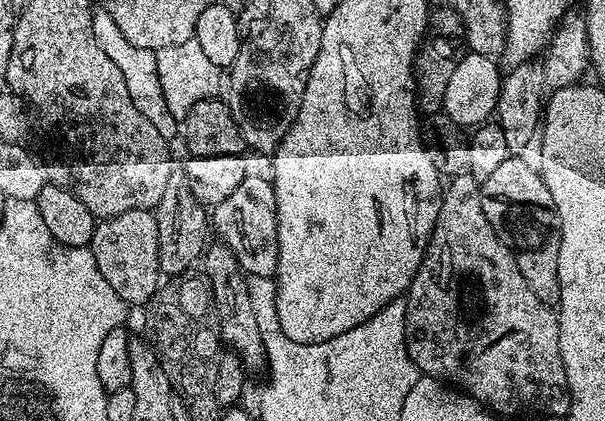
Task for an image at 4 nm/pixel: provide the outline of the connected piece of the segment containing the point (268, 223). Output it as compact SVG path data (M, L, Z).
M247 175L244 183L224 199L224 203L213 206L212 229L218 232L217 240L236 255L242 272L250 277L274 277L278 272L278 212L276 191L269 176Z

